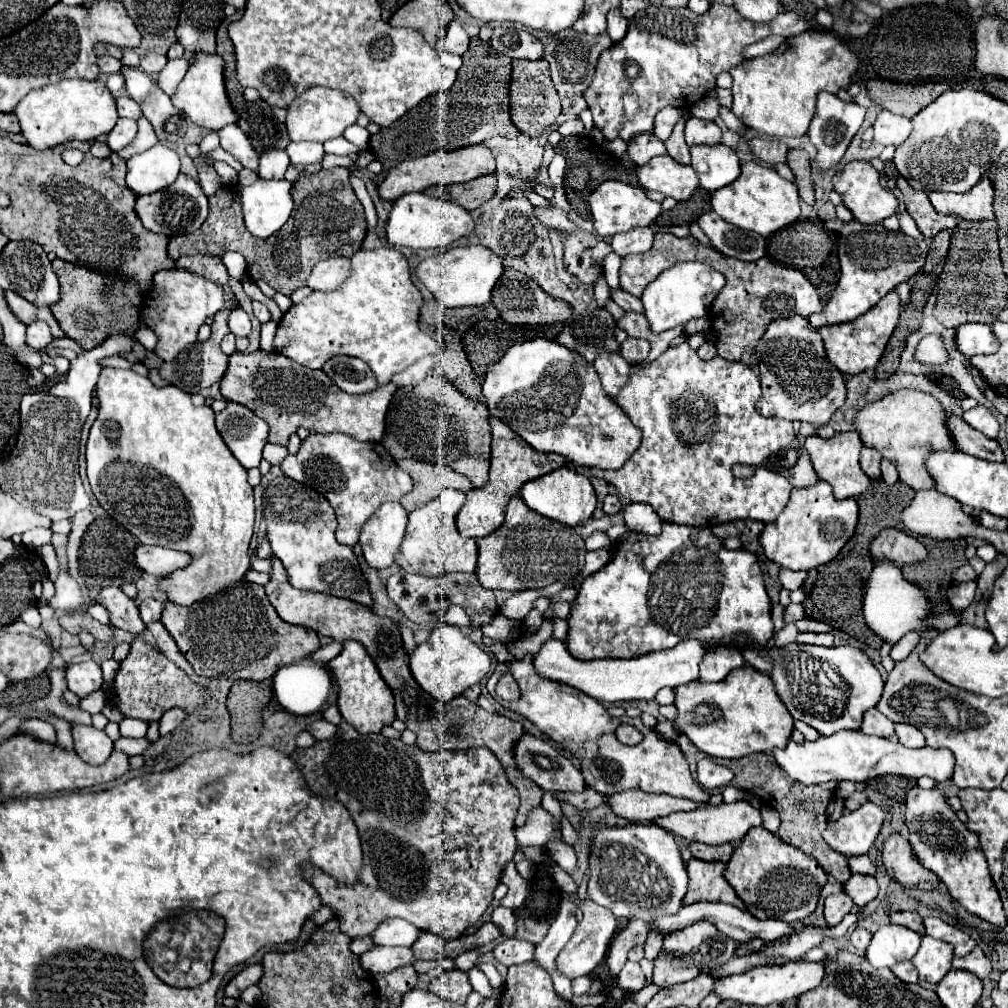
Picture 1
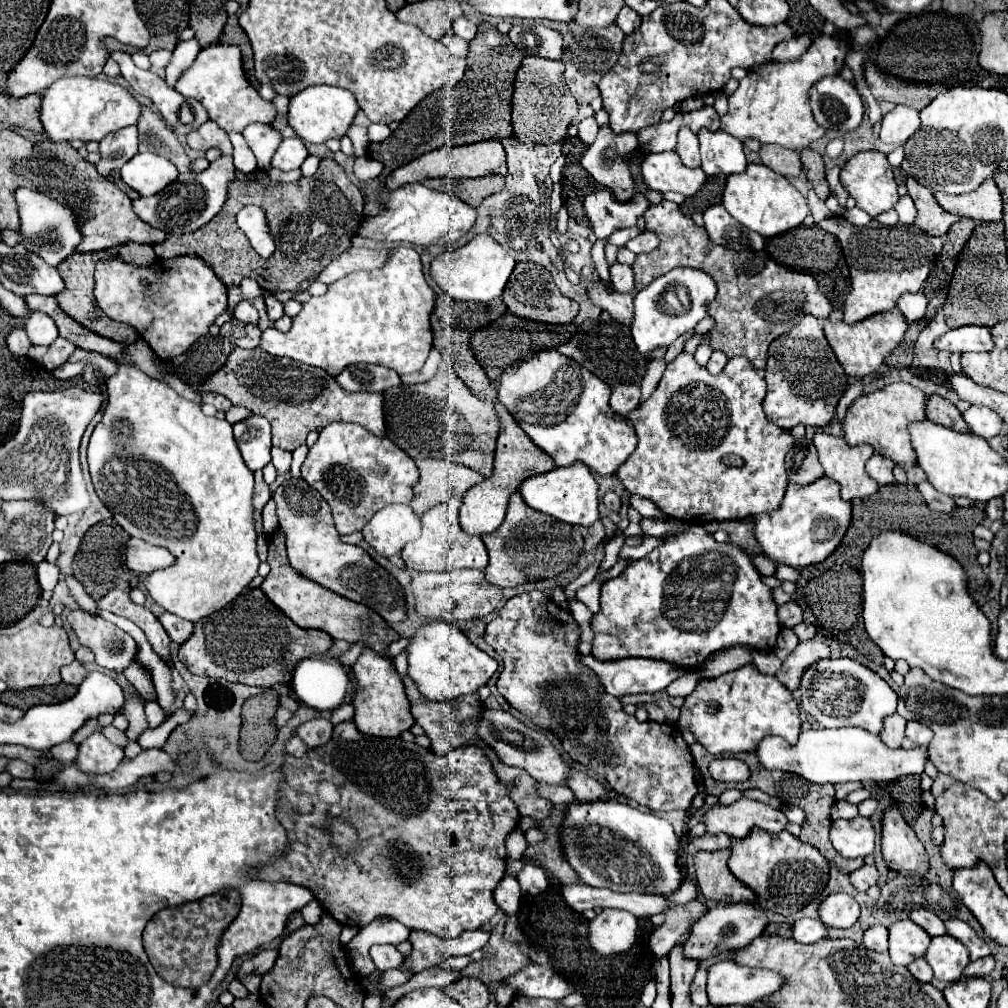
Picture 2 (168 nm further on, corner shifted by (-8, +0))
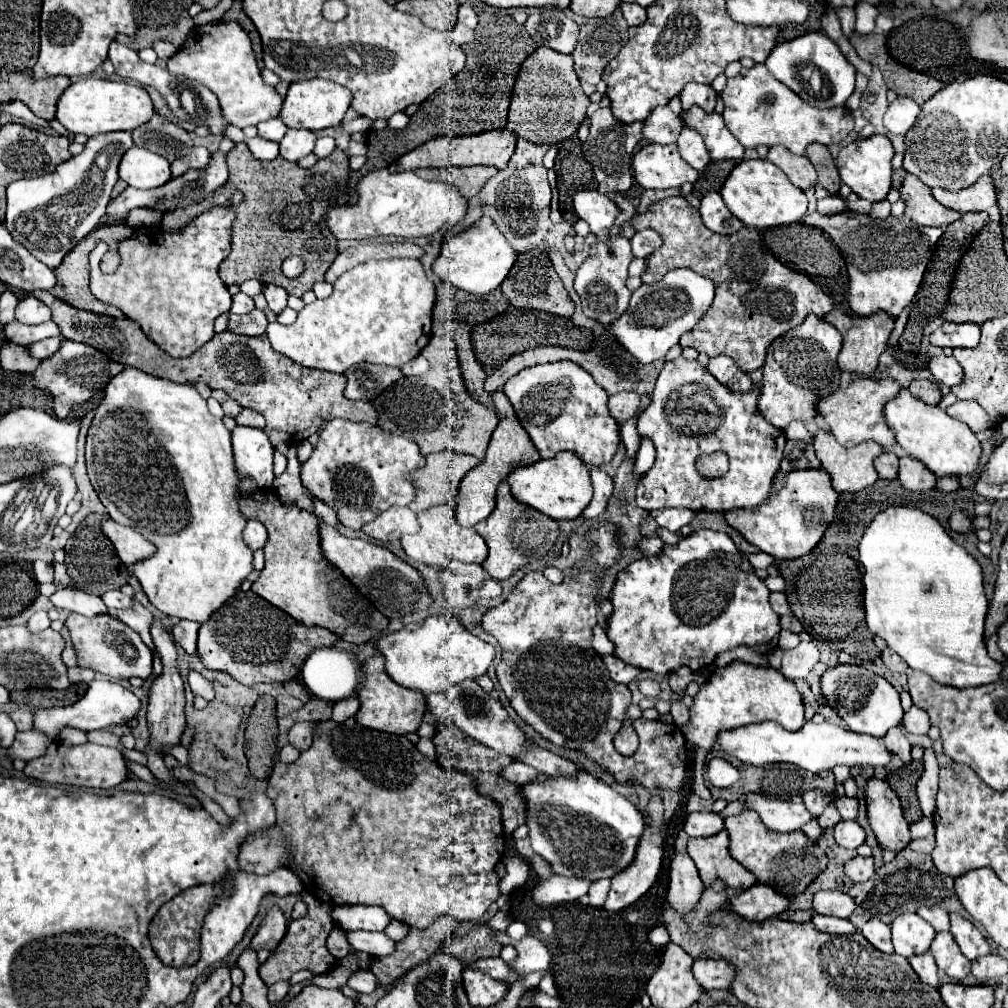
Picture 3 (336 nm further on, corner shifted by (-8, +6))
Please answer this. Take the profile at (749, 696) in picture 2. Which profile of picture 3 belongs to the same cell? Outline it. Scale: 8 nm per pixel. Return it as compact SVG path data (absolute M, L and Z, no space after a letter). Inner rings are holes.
M732 661L726 667L716 669L708 681L700 685L694 705L690 707L690 721L686 727L682 727L682 733L690 745L710 751L716 733L762 721L776 721L788 731L798 731L806 723L802 697L796 685L780 671L744 661Z

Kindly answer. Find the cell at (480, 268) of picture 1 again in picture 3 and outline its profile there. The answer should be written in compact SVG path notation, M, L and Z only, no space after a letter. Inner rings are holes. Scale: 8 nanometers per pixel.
M484 215L466 231L458 233L458 235L450 235L444 241L440 255L432 265L432 271L440 279L452 283L454 287L458 287L466 293L482 295L486 291L494 291L500 287L500 283L506 279L514 261L516 261L516 251L506 241L506 237L498 231L496 223Z

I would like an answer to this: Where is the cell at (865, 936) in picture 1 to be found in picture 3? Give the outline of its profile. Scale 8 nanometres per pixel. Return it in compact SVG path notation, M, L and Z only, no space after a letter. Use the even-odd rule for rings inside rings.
M870 919L864 927L862 927L862 935L882 953L894 953L892 943L890 943L890 927L886 923L882 923L880 919Z

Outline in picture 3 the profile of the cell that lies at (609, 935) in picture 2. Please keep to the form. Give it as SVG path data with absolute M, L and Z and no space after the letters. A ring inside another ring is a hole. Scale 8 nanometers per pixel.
M652 795L648 805L646 805L646 835L642 835L640 843L638 843L638 851L636 851L636 859L622 869L618 875L612 877L612 887L608 893L608 899L604 903L604 909L608 911L616 911L616 909L624 909L628 905L632 905L634 901L638 901L658 879L660 867L662 867L662 853L664 853L664 835L662 835L662 825L664 825L664 805L662 805L662 797L660 795Z

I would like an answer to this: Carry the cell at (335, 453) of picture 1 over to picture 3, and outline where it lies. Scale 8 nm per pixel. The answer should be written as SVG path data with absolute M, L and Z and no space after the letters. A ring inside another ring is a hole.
M332 419L320 431L320 441L312 457L302 465L300 477L316 499L328 503L336 511L342 525L360 529L382 511L394 505L408 505L414 499L416 487L406 475L422 469L424 463L426 459L420 455L418 445L400 435L386 433L370 423Z

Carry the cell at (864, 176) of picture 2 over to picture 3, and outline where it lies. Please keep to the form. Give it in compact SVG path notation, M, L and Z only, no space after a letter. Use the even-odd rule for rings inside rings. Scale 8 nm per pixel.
M870 135L866 139L856 139L840 149L836 157L836 167L840 171L842 181L860 197L870 203L886 199L890 191L890 177L892 177L892 161L894 147L886 135Z

